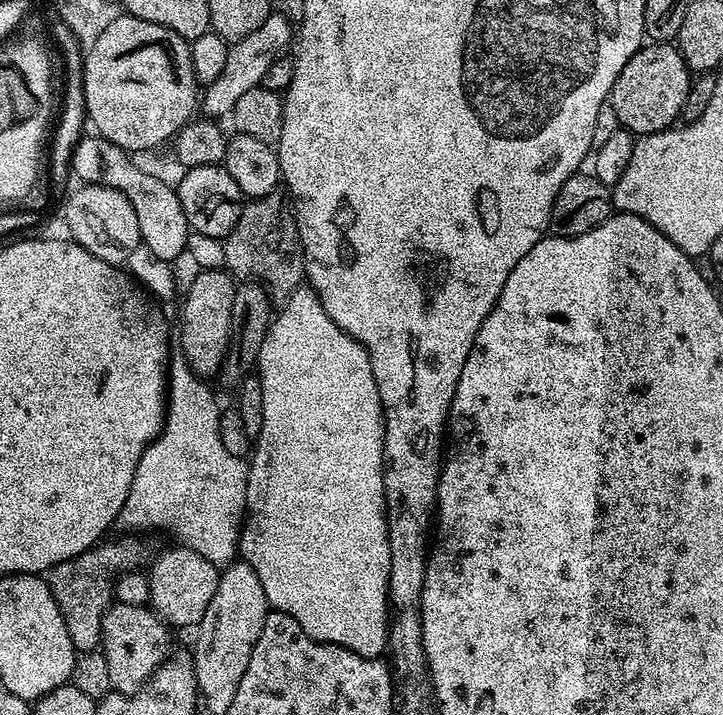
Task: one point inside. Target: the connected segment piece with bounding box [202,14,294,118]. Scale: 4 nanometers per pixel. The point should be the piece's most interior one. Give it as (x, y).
(247, 60)

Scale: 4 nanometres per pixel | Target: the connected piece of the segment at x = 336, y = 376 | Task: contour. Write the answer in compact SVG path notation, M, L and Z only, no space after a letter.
M306 284L300 285L285 301L283 301L281 308L282 310L280 311L279 309L277 314L273 317L266 338L262 342L260 356L256 359L255 371L258 373L262 388L262 430L260 435L255 437L254 447L250 452L248 481L246 482L246 519L244 527L240 529L239 555L242 557L243 563L250 565L254 570L254 574L258 574L258 582L262 582L262 590L266 590L269 609L281 612L282 614L290 614L290 618L294 618L294 622L298 622L298 626L302 626L302 630L308 637L312 640L316 640L320 644L337 644L359 656L380 658L385 655L388 647L388 626L390 623L390 605L388 602L388 583L390 582L390 542L388 541L388 518L386 515L386 505L384 503L384 406L380 403L378 386L374 382L374 370L372 369L370 358L368 357L368 351L364 349L357 340L347 336L347 334L334 323L330 316L326 314L325 308L321 305L320 299L318 299L316 292L313 291L312 288Z

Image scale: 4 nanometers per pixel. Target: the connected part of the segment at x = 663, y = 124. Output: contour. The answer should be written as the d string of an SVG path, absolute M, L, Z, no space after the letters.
M648 42L622 66L622 74L612 87L610 103L618 114L620 126L637 137L663 132L677 123L683 113L690 83L690 69L679 47L672 42Z

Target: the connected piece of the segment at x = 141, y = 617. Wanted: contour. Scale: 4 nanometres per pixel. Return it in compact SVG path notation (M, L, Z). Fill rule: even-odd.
M113 602L104 612L100 642L106 663L110 669L113 689L127 696L133 696L149 678L169 659L168 647L173 633L151 607L139 604L126 606ZM169 632L169 633L168 633Z

